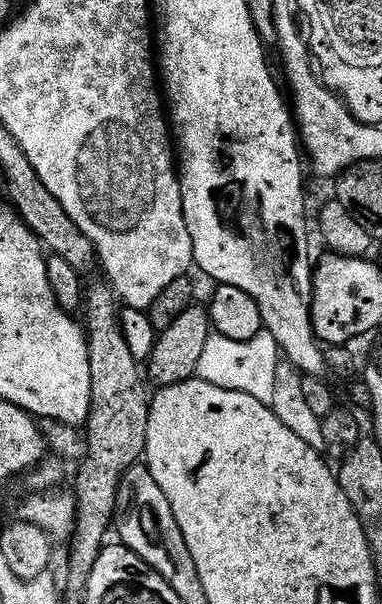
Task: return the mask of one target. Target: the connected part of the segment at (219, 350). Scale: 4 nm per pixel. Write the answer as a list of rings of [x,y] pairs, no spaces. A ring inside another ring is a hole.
[[[265,329],[249,341],[233,341],[229,337],[213,333],[209,341],[205,341],[201,362],[197,364],[197,376],[209,385],[249,393],[249,397],[257,397],[257,401],[270,405],[276,388],[276,372],[280,360],[281,352],[277,341],[273,341],[273,337]],[[251,379],[265,379],[265,383],[251,383]]]

